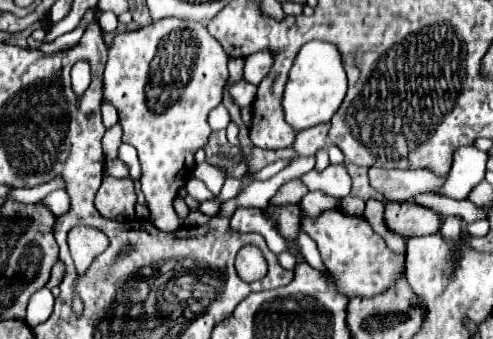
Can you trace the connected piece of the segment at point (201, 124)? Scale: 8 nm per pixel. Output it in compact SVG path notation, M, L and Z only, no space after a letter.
M174 17L154 21L132 33L120 33L114 37L110 47L110 61L104 69L104 99L118 109L120 125L124 129L122 141L130 143L138 151L142 165L140 183L150 209L150 221L160 231L174 233L184 227L182 219L172 207L172 201L178 195L178 189L192 175L194 153L206 145L212 131L208 125L208 113L222 101L222 91L228 81L226 63L228 55L202 23Z

